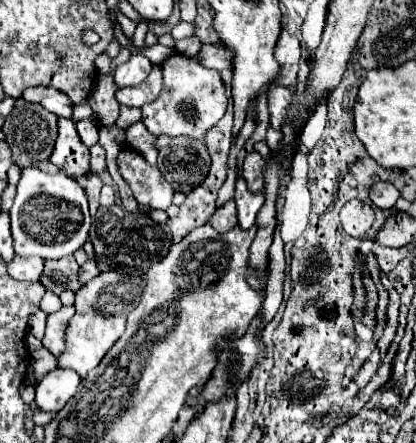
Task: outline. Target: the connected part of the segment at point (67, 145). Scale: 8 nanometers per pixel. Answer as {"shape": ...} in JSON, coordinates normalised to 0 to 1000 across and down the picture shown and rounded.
{"shape":[[[142,269],[142,309],[118,363],[180,404],[214,391],[214,336],[195,323],[175,269]]]}

